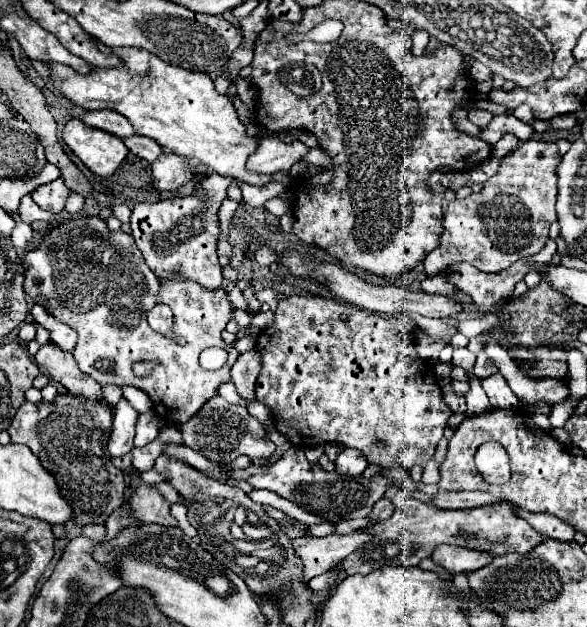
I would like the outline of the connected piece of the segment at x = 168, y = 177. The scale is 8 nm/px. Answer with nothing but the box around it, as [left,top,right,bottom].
[153,153,191,193]

